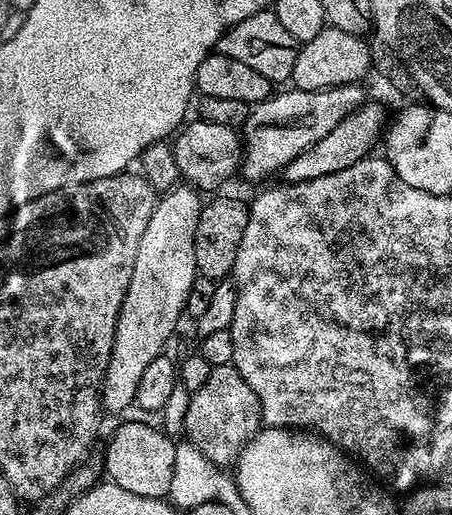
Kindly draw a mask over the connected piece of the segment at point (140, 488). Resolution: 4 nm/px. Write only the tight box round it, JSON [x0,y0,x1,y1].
[103,422,176,499]

